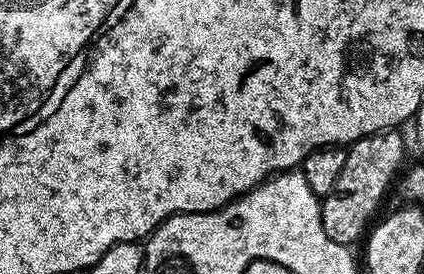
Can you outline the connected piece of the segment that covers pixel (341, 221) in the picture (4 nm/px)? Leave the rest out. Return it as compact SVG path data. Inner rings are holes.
M400 131L371 133L368 137L353 141L351 145L347 146L347 150L346 167L342 167L342 171L338 175L338 183L334 183L330 195L323 198L320 214L326 235L330 235L330 239L334 239L334 243L352 247L355 246L354 243L360 236L360 240L365 236L370 222L377 216L377 214L375 215L376 208L379 207L384 192L391 185L393 188L394 182L405 164L404 137Z

